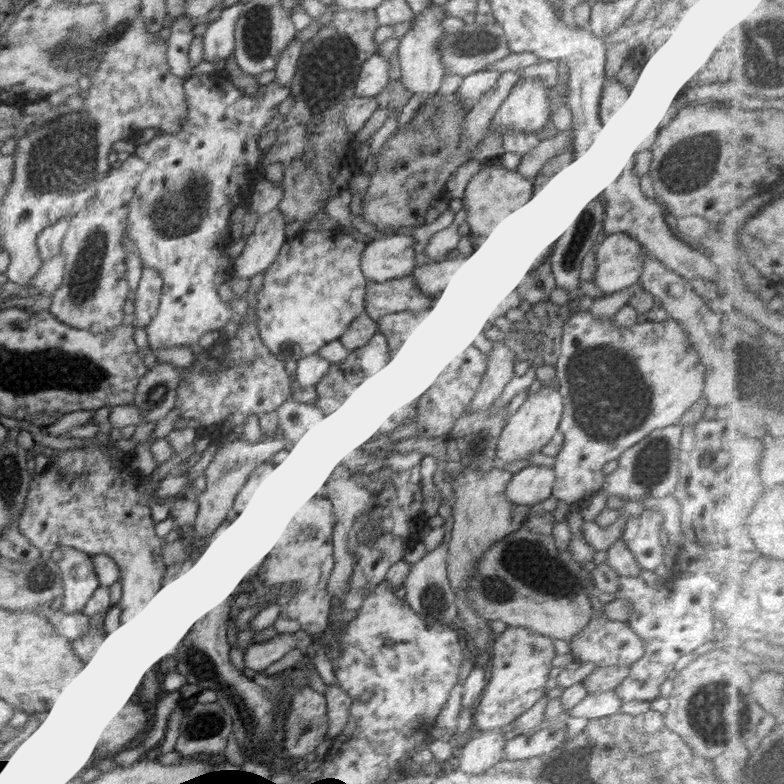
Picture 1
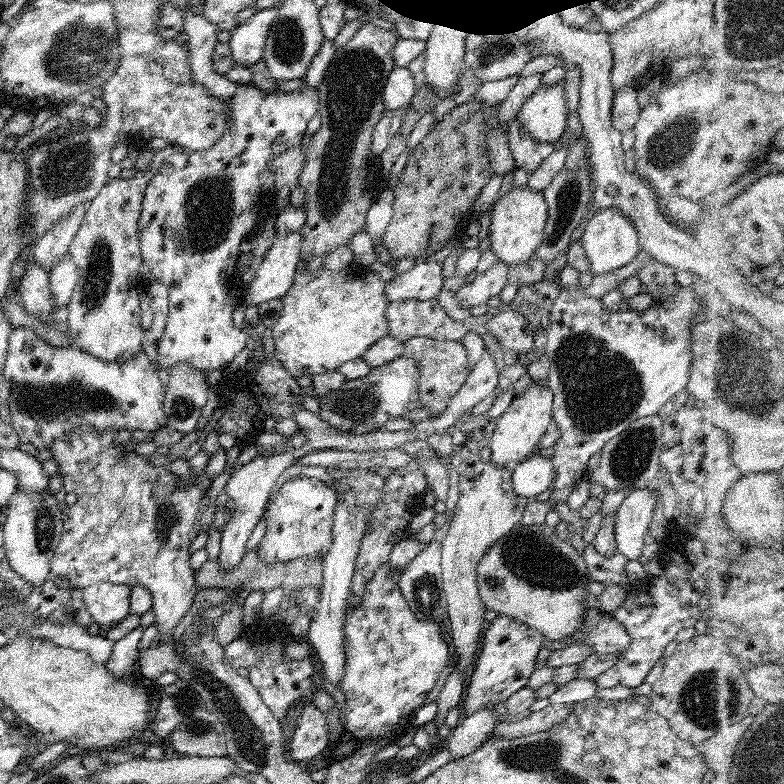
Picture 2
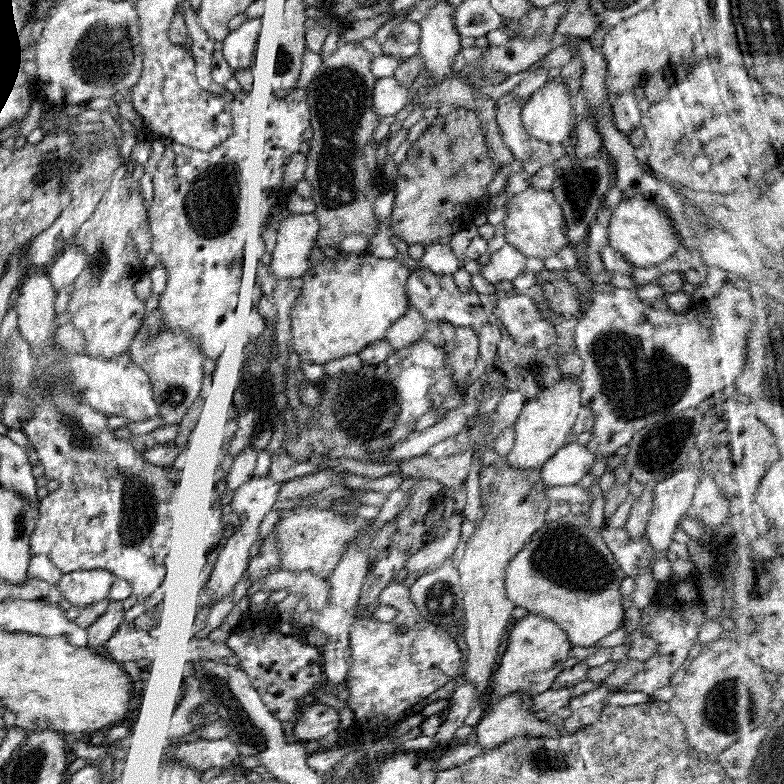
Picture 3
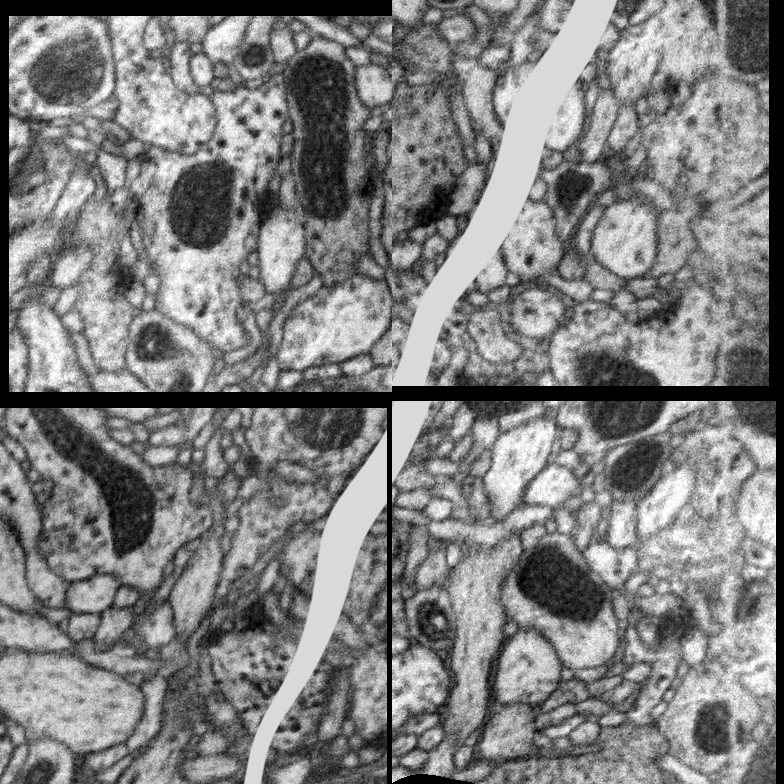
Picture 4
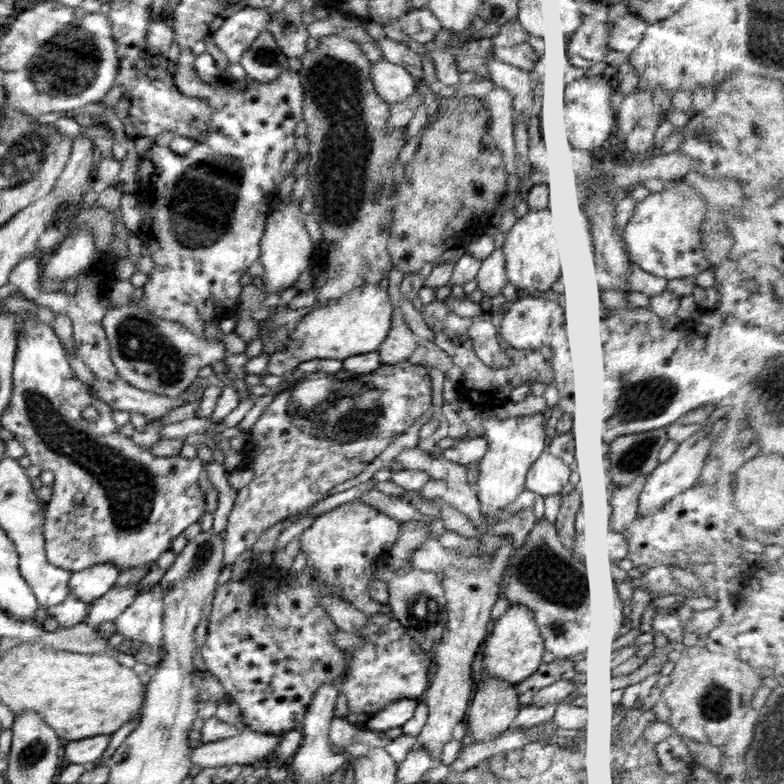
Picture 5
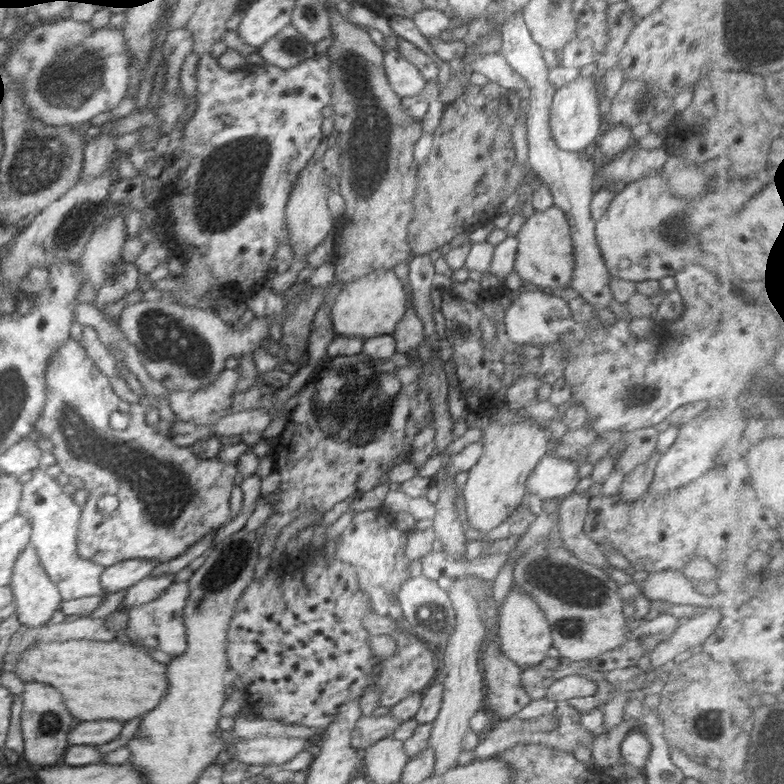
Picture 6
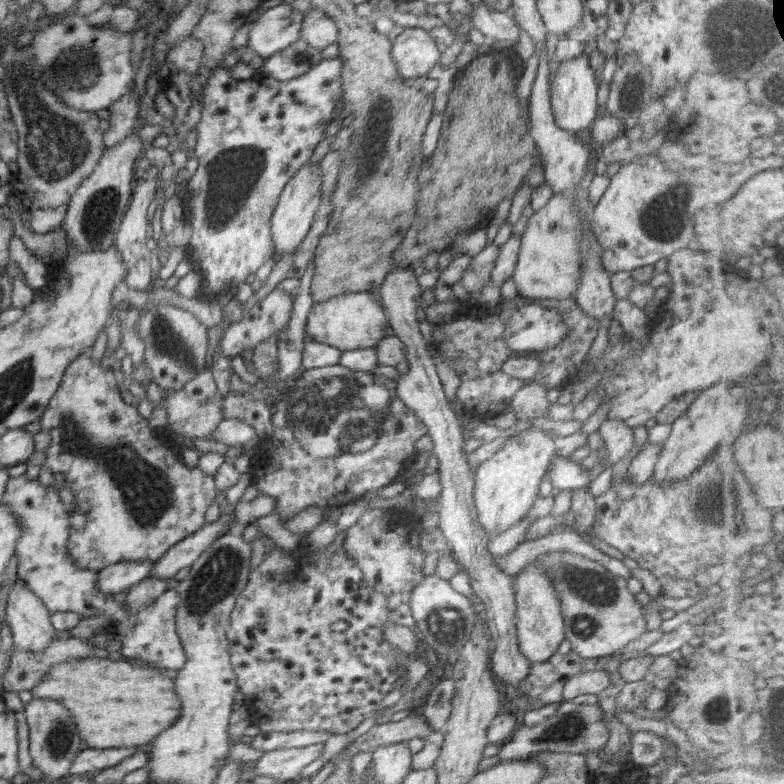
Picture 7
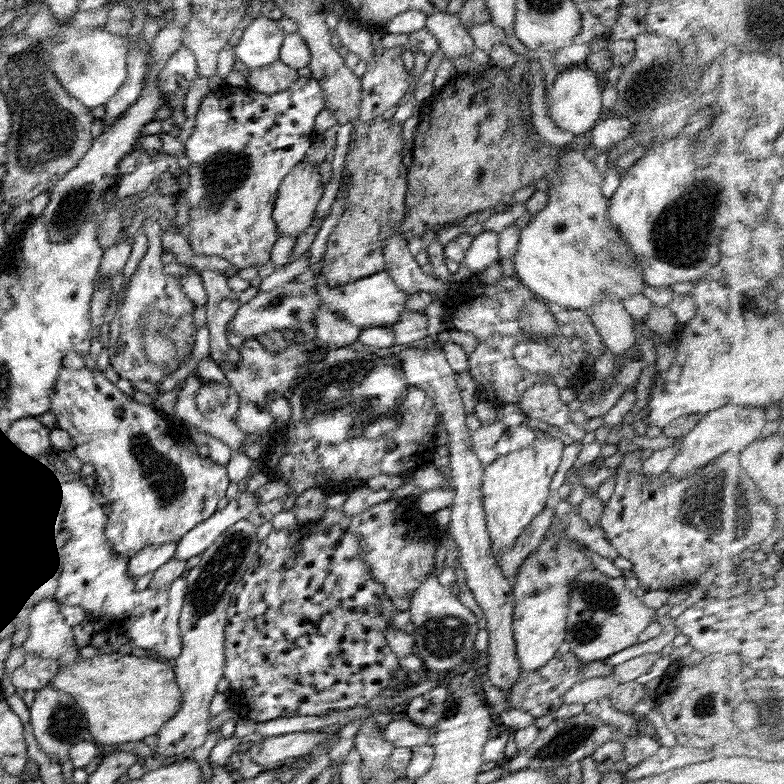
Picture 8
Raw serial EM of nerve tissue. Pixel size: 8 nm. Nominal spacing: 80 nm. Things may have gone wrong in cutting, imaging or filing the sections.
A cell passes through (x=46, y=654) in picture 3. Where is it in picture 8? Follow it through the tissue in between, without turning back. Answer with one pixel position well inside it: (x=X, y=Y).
(x=126, y=698)

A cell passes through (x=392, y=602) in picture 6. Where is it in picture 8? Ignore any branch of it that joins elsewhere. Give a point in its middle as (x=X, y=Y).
(x=399, y=542)

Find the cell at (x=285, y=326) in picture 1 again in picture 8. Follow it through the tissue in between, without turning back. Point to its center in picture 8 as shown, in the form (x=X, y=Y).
(x=374, y=300)

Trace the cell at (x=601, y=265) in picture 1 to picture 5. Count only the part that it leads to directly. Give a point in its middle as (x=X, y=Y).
(x=665, y=236)

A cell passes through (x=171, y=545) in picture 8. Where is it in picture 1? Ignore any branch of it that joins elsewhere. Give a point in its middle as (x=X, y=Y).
(x=79, y=577)

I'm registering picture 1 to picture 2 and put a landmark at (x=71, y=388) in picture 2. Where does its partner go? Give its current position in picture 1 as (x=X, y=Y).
(x=51, y=360)

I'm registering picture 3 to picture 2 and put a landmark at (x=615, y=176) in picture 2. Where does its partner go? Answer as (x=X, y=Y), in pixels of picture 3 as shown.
(x=630, y=174)

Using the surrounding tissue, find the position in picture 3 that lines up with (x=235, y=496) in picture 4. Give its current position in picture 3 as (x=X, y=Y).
(x=267, y=502)

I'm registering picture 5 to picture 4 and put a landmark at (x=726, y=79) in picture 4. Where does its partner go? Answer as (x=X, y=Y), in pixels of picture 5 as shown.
(x=748, y=79)

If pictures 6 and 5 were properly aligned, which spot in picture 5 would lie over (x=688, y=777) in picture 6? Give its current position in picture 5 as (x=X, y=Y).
(x=697, y=759)

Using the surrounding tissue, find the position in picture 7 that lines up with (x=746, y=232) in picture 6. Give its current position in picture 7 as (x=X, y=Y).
(x=732, y=216)

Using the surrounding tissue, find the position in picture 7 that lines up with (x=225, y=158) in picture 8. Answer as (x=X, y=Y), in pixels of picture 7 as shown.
(x=235, y=155)

